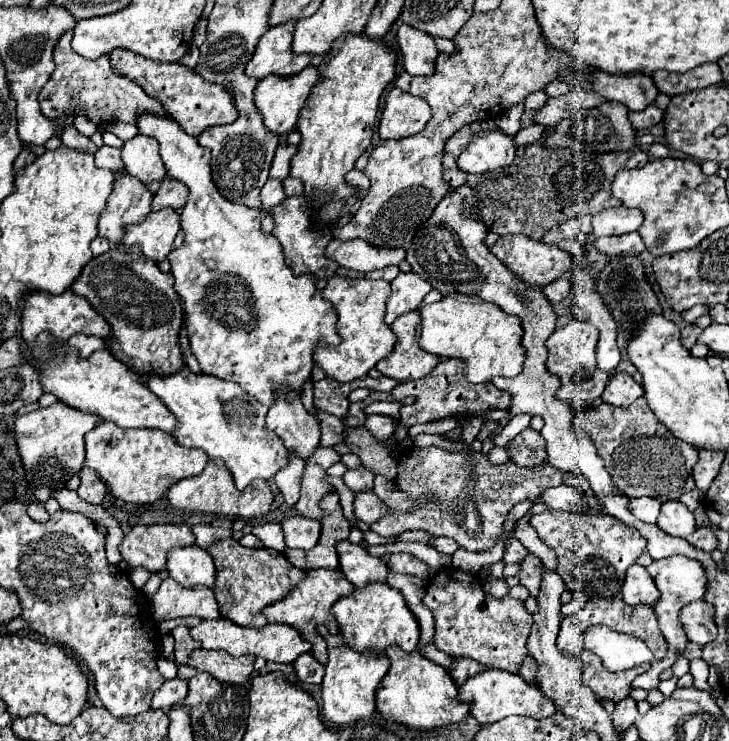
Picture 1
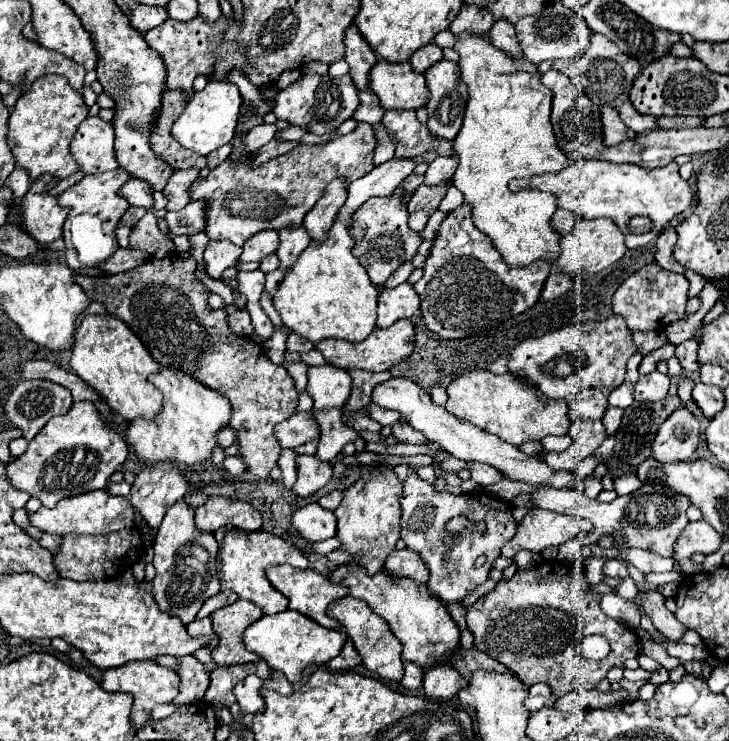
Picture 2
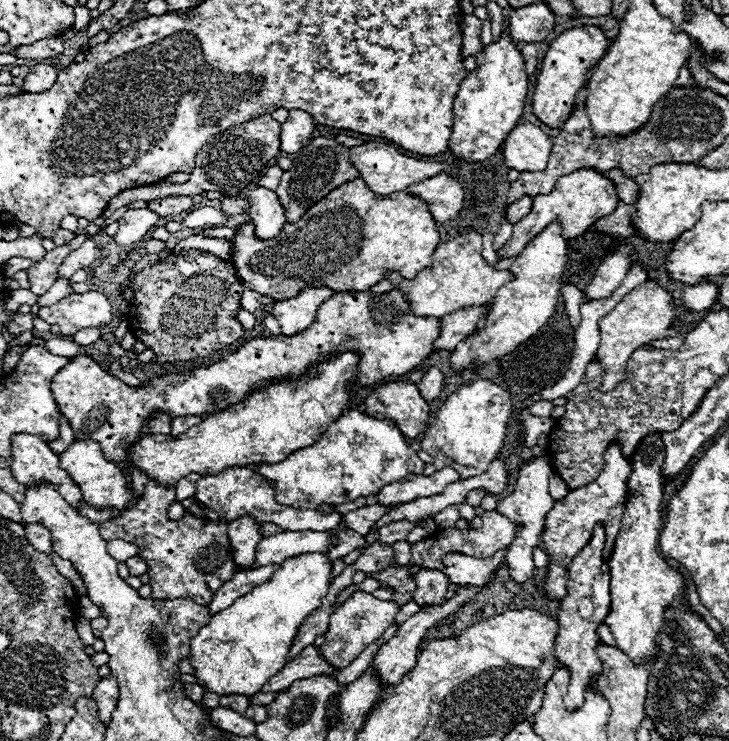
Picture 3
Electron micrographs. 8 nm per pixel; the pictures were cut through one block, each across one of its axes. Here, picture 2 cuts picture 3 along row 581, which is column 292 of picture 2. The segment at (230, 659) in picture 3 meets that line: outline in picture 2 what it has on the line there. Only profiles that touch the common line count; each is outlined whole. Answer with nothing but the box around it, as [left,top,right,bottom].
[274,160,416,344]

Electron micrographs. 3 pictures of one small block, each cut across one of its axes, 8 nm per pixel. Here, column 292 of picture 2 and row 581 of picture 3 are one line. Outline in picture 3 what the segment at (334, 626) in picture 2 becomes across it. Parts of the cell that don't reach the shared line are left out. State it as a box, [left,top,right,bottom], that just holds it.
[554,536,610,710]

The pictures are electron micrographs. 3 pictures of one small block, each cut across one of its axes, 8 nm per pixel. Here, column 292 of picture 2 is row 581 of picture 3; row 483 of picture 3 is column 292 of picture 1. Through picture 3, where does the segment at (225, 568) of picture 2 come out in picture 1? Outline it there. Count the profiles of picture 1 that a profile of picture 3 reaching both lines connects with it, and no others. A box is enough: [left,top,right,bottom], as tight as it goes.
[264,570,354,664]

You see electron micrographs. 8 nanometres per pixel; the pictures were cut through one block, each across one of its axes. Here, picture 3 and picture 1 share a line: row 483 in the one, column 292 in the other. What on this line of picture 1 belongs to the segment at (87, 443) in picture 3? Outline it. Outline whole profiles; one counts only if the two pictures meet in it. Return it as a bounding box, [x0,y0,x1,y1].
[254,66,320,136]

